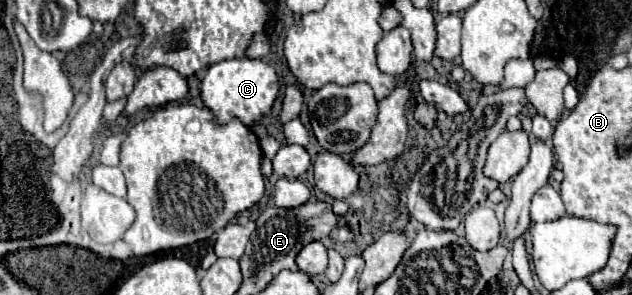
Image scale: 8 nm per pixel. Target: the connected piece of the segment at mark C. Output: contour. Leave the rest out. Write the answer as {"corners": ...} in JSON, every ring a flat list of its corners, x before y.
{"corners":[[226,59,214,63,206,69,206,75,200,83,200,97,206,109,214,113,216,125,226,125,232,119,242,121,246,127,254,127,260,119,272,109,280,91,276,71,262,63,260,59]]}

